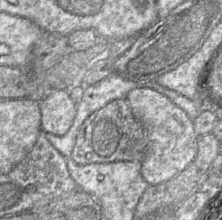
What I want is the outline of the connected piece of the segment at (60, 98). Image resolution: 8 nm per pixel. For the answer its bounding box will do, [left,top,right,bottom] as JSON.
[39,90,77,136]

